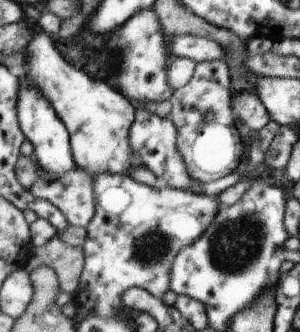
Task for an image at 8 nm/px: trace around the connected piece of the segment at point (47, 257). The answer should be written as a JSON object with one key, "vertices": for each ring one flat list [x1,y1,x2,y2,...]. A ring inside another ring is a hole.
{"vertices":[[52,236,42,247,37,247,32,252,32,257,28,262,28,269,37,267,51,267,58,274,60,291,70,292,72,295,78,295,79,277,83,270,83,248,72,247,60,241,60,238]]}

